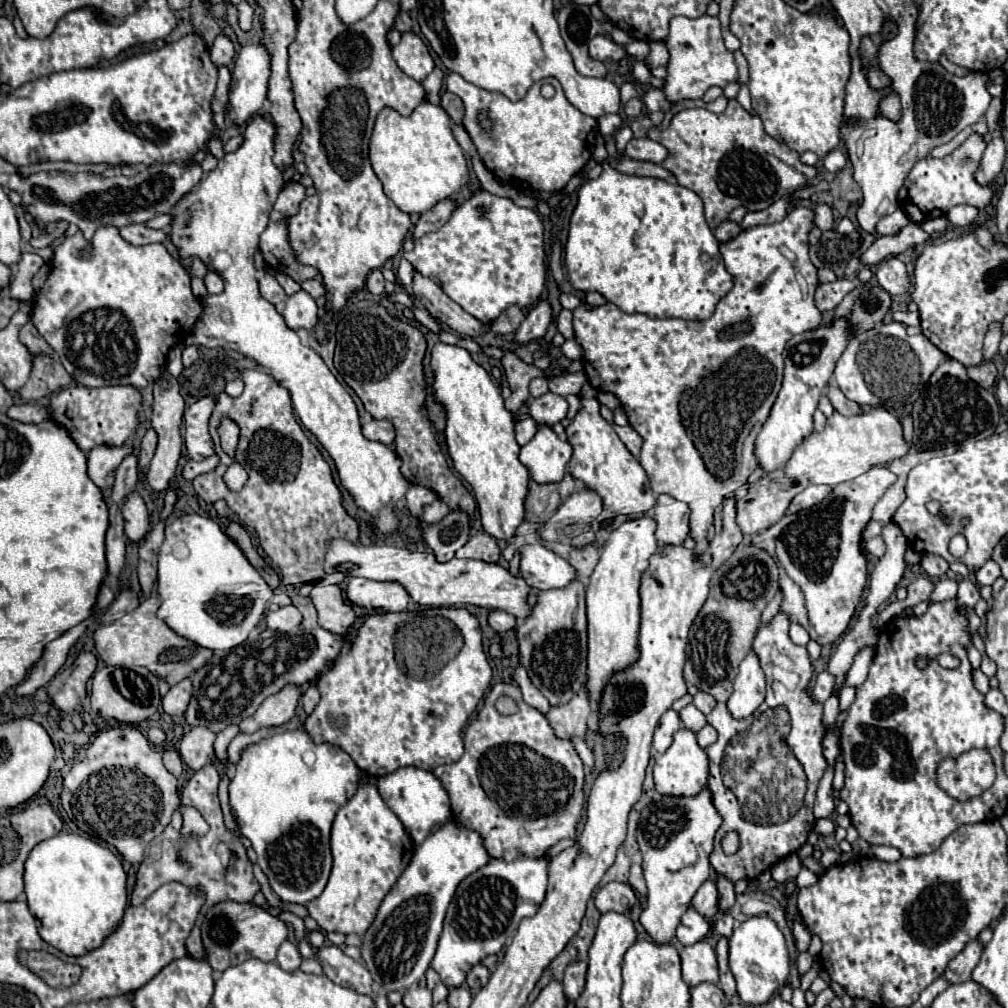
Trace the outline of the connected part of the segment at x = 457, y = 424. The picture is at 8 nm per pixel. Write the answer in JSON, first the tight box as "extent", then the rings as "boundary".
{"extent":[432,343,528,541],"boundary":[[[438,343],[432,349],[434,397],[448,411],[446,443],[456,471],[470,483],[482,527],[488,535],[510,541],[524,523],[524,495],[528,495],[528,469],[518,461],[520,445],[514,433],[514,415],[506,409],[500,387],[472,361],[462,347]]]}

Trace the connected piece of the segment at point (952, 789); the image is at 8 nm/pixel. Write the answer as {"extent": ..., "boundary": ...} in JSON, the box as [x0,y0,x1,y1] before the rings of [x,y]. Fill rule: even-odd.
{"extent":[936,749,996,801],"boundary":[[[972,749],[964,755],[942,759],[936,769],[936,783],[956,801],[979,796],[992,787],[996,769],[992,757],[984,749]]]}

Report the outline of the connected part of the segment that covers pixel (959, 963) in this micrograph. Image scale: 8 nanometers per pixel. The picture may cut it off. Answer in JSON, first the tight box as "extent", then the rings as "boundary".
{"extent":[944,941,982,983],"boundary":[[[980,941],[968,943],[966,949],[948,963],[948,967],[944,971],[944,979],[948,983],[964,983],[964,981],[970,981],[970,973],[978,965],[980,955],[982,955]]]}

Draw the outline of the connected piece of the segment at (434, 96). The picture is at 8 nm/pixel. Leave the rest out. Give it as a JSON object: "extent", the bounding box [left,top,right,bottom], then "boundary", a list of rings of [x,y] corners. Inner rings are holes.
{"extent":[422,67,444,105],"boundary":[[[435,67],[432,73],[422,81],[422,87],[426,91],[426,99],[434,105],[440,105],[440,87],[442,87],[442,79],[444,79],[444,73]]]}

